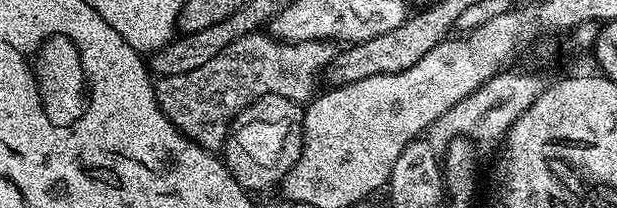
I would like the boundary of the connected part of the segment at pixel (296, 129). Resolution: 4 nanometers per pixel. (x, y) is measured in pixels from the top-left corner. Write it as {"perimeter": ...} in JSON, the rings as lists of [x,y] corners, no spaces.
{"perimeter":[[[267,94],[249,104],[231,121],[221,157],[244,190],[256,192],[271,190],[274,186],[276,189],[283,177],[295,167],[303,154],[303,111],[300,103],[285,96]]]}

